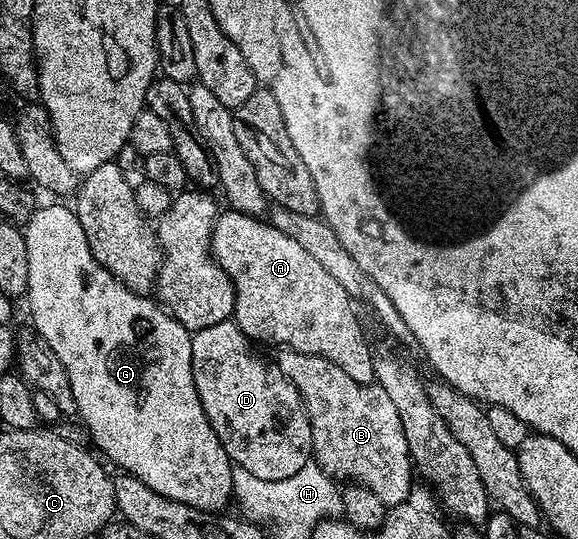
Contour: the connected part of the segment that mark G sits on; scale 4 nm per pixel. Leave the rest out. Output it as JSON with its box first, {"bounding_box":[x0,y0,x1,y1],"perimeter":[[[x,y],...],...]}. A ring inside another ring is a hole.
{"bounding_box":[23,205,233,511],"perimeter":[[[40,205],[25,223],[23,235],[29,256],[25,303],[31,309],[30,325],[65,366],[78,421],[86,437],[95,441],[94,449],[112,467],[119,466],[115,468],[132,474],[141,484],[169,500],[198,510],[226,511],[223,509],[233,498],[233,463],[221,440],[217,440],[217,432],[213,432],[193,384],[192,331],[186,330],[154,297],[134,294],[124,282],[97,264],[89,240],[85,240],[85,228],[81,228],[81,220],[77,220],[70,205]]]}

